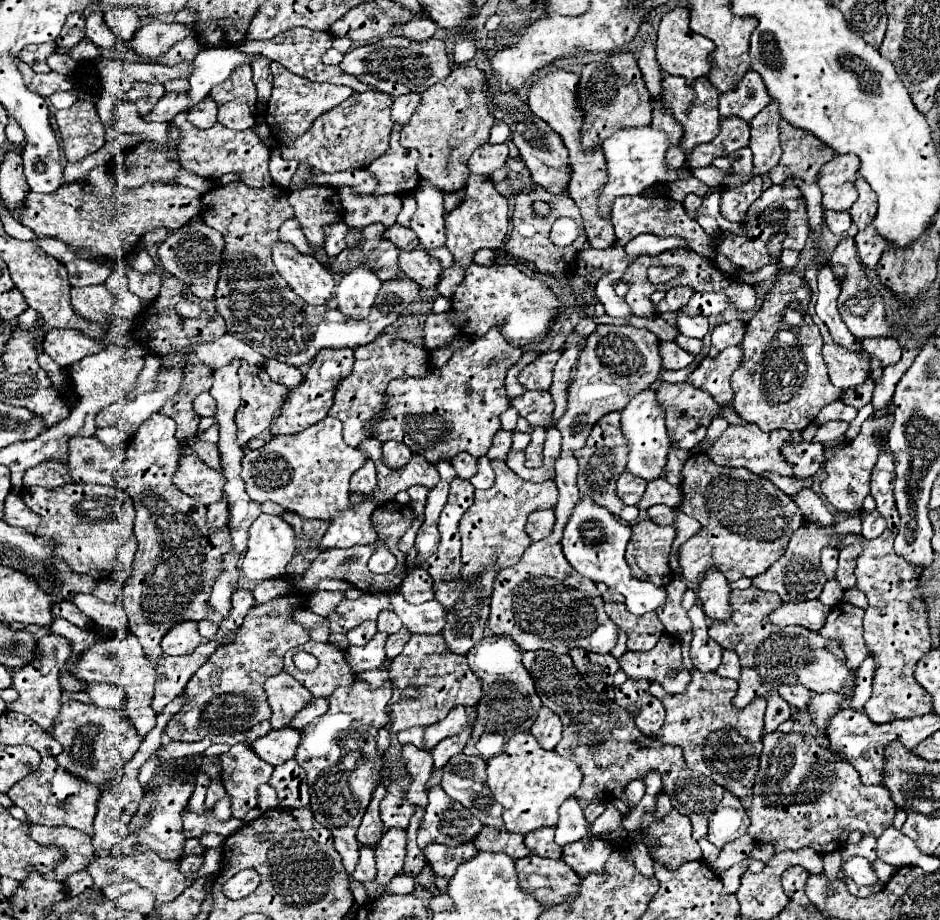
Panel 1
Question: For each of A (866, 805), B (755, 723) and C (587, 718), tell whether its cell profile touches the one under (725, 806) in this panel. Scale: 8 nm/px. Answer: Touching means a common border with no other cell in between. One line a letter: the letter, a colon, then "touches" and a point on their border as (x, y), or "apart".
A: touches (749, 821)
B: touches (733, 794)
C: touches (712, 812)

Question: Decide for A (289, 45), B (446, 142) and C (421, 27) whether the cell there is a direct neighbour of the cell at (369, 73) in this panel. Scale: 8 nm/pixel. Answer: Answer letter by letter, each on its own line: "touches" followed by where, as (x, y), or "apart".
A: touches (354, 77)
B: touches (439, 81)
C: touches (410, 38)

